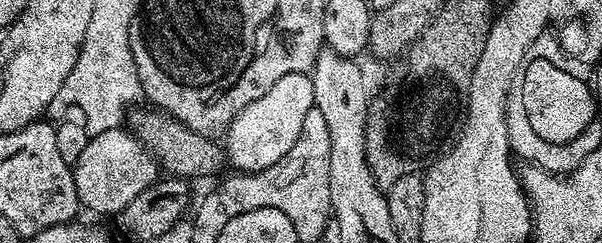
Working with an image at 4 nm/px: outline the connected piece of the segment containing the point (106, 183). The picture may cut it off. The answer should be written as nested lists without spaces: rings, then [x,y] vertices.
[[[124,127],[90,135],[87,147],[84,148],[83,154],[79,154],[77,163],[72,165],[72,169],[80,207],[90,208],[93,212],[110,212],[110,214],[122,212],[132,200],[139,194],[143,194],[143,190],[147,190],[154,184],[159,176],[159,165],[154,160],[152,152],[137,139],[132,131]]]

